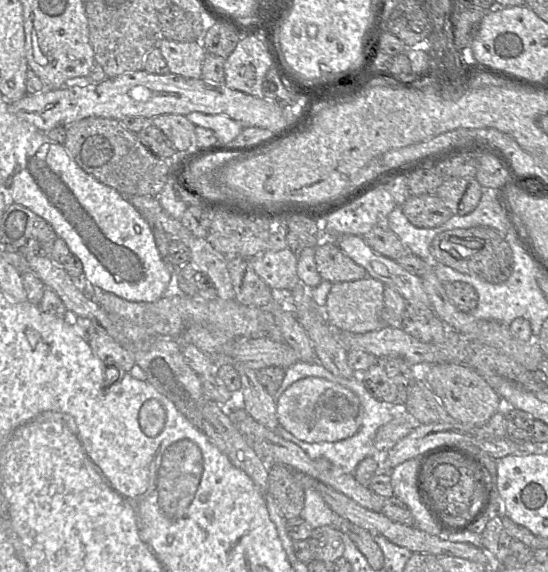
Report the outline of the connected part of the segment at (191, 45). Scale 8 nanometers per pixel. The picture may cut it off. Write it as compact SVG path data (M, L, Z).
M162 38L157 45L170 73L186 78L202 78L206 50L201 41L177 42Z

